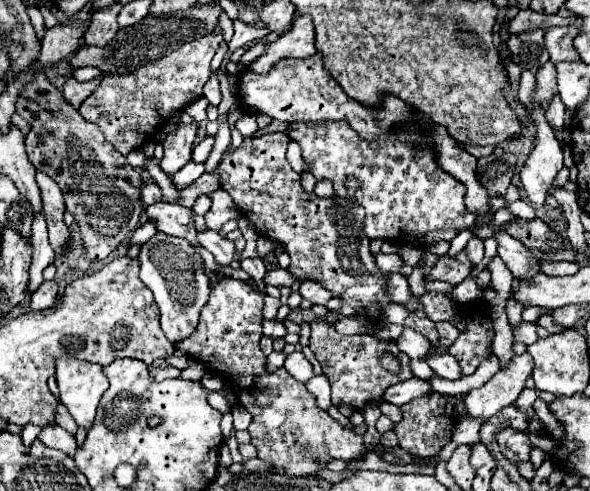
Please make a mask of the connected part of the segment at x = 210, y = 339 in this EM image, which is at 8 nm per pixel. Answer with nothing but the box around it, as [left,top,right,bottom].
[178,277,368,475]

